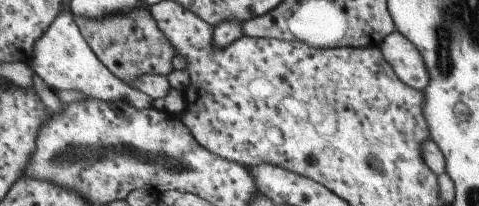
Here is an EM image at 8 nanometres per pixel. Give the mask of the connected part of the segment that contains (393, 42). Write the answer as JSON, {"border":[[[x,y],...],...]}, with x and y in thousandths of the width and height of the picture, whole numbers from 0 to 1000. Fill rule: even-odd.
{"border":[[[837,150],[818,155],[793,214],[804,291],[835,369],[837,388],[871,437],[887,437],[900,408],[900,359],[883,262]]]}

